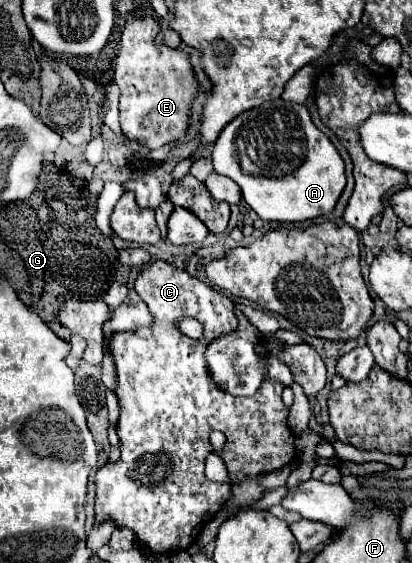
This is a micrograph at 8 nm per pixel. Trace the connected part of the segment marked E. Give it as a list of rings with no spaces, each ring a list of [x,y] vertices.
[[[153,17],[127,19],[115,67],[115,83],[121,89],[119,115],[123,135],[147,149],[159,149],[185,137],[191,123],[191,103],[199,93],[199,81],[191,69],[189,53],[155,43],[159,27],[159,21]]]

